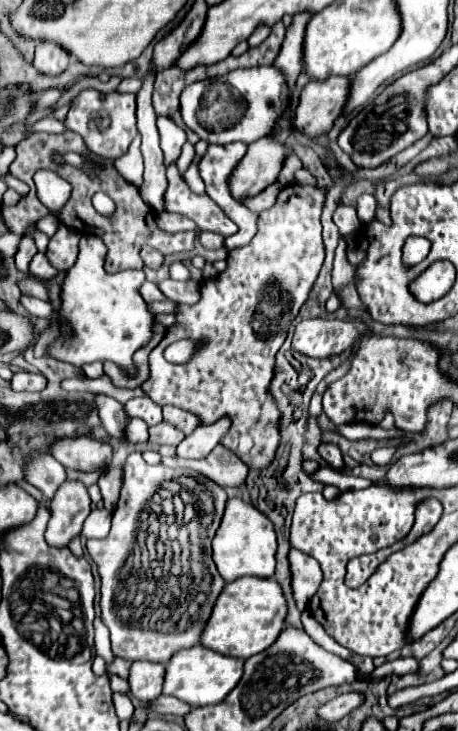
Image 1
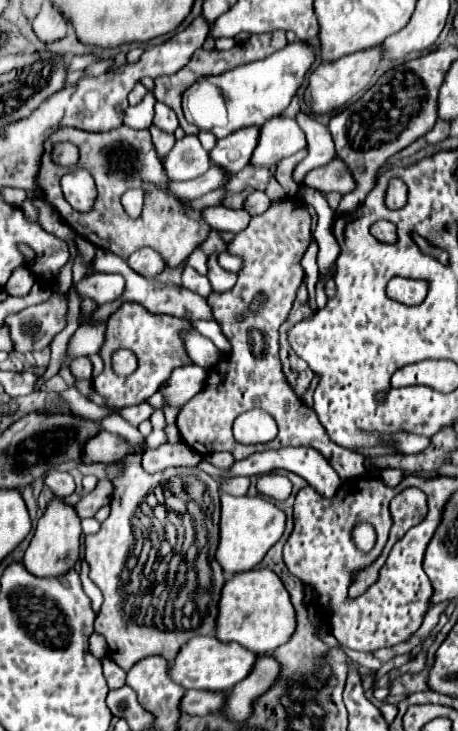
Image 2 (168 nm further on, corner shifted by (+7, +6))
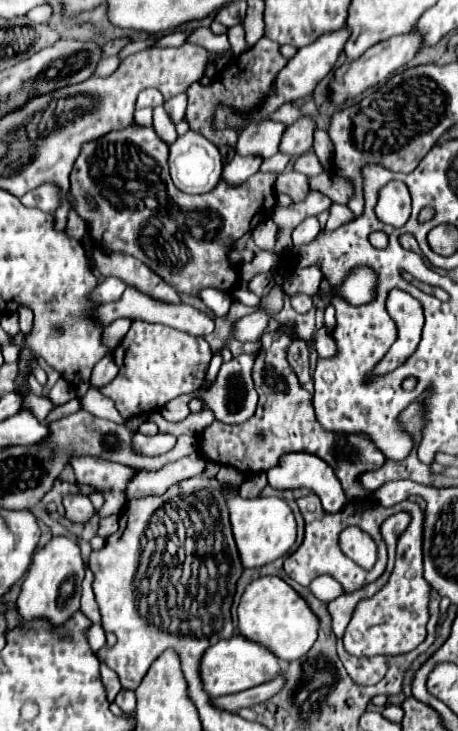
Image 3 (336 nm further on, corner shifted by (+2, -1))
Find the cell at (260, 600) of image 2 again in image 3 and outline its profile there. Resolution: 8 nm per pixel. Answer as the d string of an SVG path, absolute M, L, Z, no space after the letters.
M259 577L251 581L239 603L239 631L247 639L265 645L279 659L293 661L305 655L317 641L319 619L311 607L281 577Z

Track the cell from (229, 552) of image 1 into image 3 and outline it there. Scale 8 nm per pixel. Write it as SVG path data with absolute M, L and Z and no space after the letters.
M233 495L227 499L227 507L231 513L231 525L233 525L237 549L247 569L263 567L275 561L277 557L283 557L293 547L297 535L297 523L291 507L283 499L279 497L243 499L241 495Z

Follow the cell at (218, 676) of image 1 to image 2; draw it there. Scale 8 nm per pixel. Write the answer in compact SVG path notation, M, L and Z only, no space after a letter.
M196 636L188 640L184 648L180 648L168 672L170 672L170 678L186 690L194 688L194 690L210 690L210 692L228 692L236 682L248 676L248 672L252 670L254 658L256 658L254 652L242 648L236 642L222 644L214 636Z

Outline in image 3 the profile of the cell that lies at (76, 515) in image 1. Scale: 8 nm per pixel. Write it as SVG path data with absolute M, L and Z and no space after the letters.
M53 537L43 549L33 555L33 563L21 585L21 595L17 599L17 611L21 619L45 619L51 625L65 625L79 609L83 575L85 565L79 553L79 545L75 541L69 541L67 537Z

